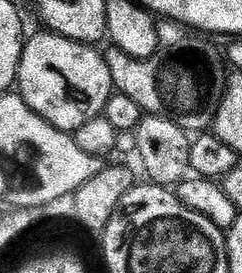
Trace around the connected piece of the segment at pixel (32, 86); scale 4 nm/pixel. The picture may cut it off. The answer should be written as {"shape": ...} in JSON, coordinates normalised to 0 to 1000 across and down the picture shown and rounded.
{"shape":[[[169,114],[91,168],[74,249],[70,337],[215,465],[306,491],[364,436],[442,410],[455,352],[475,352],[471,293],[446,260],[434,205],[380,165],[339,165],[219,114]]]}

